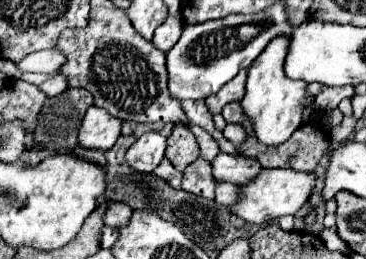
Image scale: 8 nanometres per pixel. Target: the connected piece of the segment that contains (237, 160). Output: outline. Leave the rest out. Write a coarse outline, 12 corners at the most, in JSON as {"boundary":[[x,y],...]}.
{"boundary":[[219,152],[215,180],[249,184],[263,166],[243,154]]}

